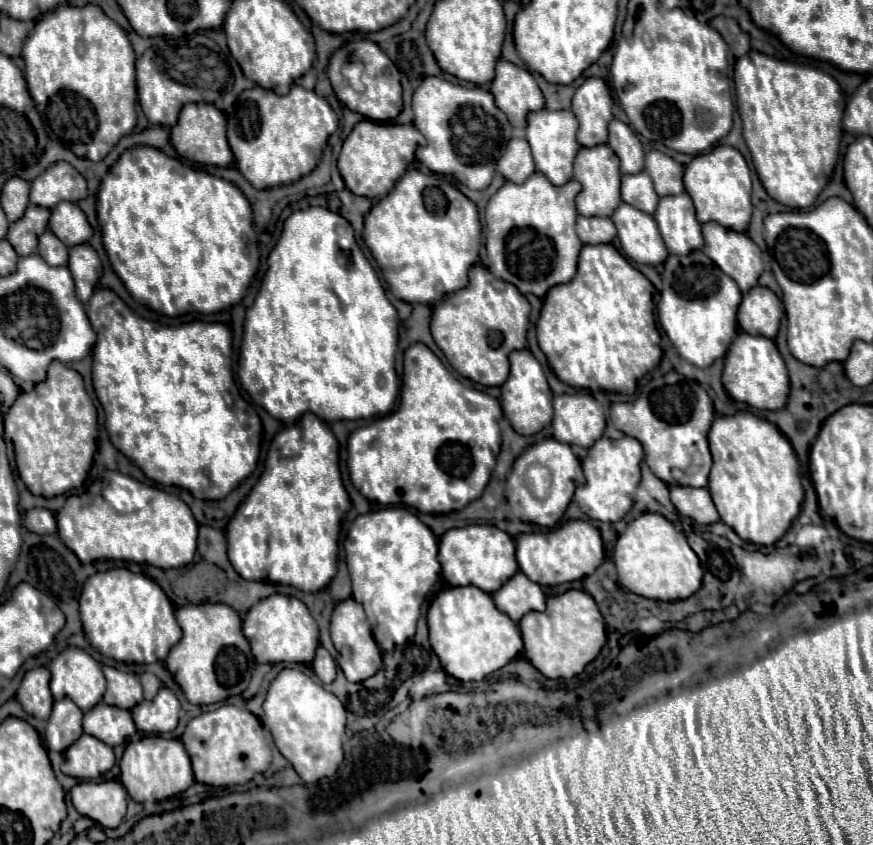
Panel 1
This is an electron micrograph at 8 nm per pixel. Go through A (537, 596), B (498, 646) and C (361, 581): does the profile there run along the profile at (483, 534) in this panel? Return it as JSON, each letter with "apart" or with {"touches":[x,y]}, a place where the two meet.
{"A":{"touches":[505,582]},"B":{"touches":[470,585]},"C":{"touches":[438,559]}}

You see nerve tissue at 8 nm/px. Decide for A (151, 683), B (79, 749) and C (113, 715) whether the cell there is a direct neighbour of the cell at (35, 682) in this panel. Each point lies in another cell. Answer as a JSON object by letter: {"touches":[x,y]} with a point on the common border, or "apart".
{"A":"apart","B":"apart","C":"apart"}

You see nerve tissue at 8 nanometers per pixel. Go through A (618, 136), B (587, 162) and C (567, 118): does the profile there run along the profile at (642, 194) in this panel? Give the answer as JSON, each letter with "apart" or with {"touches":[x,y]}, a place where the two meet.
{"A":{"touches":[633,173]},"B":{"touches":[620,188]},"C":"apart"}

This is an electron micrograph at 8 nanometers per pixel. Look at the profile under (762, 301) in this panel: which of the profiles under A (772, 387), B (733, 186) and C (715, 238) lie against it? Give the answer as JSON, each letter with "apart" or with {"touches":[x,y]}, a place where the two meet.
{"A":{"touches":[757,334]},"B":"apart","C":{"touches":[750,289]}}

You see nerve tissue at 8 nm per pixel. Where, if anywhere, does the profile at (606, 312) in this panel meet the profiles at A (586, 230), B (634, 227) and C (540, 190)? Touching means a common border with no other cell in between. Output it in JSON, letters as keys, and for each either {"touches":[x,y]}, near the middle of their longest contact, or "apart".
{"A":{"touches":[597,243]},"B":{"touches":[625,256]},"C":{"touches":[571,278]}}

